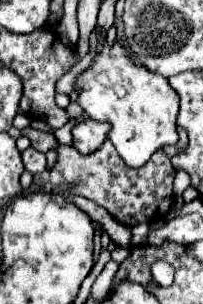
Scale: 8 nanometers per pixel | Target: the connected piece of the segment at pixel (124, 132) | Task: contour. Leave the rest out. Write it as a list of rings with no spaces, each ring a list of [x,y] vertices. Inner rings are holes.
[[[99,28],[97,34],[99,34],[97,36],[99,42],[95,48],[97,56],[93,58],[91,66],[83,74],[79,74],[79,78],[75,80],[75,92],[79,94],[77,102],[89,114],[89,120],[83,120],[73,126],[73,146],[81,154],[89,154],[97,150],[105,142],[105,138],[109,138],[115,144],[119,156],[129,166],[139,168],[159,148],[167,144],[177,144],[179,96],[169,86],[167,78],[157,76],[143,66],[137,66],[129,58],[129,52],[119,42],[119,38],[115,38],[111,46],[107,42],[107,30]]]

